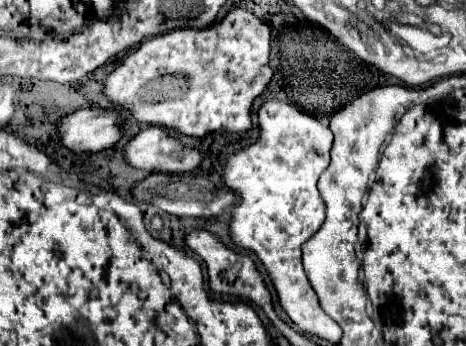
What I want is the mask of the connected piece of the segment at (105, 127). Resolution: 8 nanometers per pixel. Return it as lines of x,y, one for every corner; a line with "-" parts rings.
103,108
77,110
63,116
55,124
61,144
73,154
93,154
111,148
121,138
123,118
117,112

